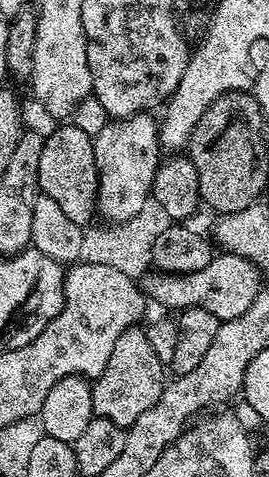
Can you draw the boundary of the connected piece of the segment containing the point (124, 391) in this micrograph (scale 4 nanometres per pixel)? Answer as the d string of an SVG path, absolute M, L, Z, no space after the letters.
M141 327L126 328L112 346L112 354L104 370L92 384L93 411L101 419L111 420L126 430L136 423L145 411L153 409L164 387L164 380L158 377L160 365Z

